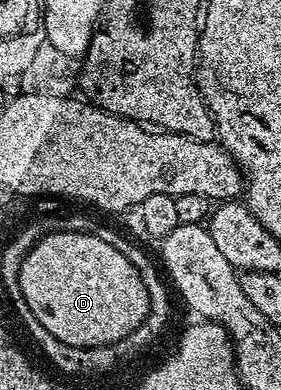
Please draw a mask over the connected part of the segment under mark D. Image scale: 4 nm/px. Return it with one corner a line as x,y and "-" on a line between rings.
60,230
55,234
47,234
36,241
33,249
27,253
23,263
19,265
19,287
25,296
25,304
33,316
57,340
74,346
114,346
122,343
135,328
146,320
150,310
150,298
145,284
133,263
113,244
97,237
94,232
82,230

